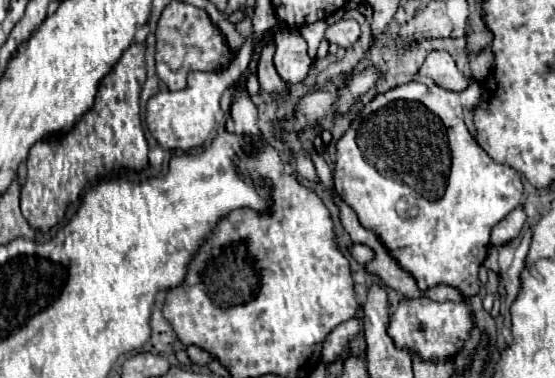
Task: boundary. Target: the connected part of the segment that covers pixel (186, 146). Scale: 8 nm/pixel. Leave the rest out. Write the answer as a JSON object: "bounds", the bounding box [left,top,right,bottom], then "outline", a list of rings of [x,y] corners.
{"bounds":[145,62,243,152],"outline":[[[233,62],[231,68],[223,72],[191,72],[185,90],[157,92],[147,104],[145,118],[147,118],[147,128],[153,134],[153,138],[159,142],[159,146],[163,150],[183,150],[183,152],[203,146],[209,132],[215,128],[217,112],[221,112],[219,108],[221,94],[225,92],[227,86],[231,86],[239,78],[241,72],[243,68],[241,70],[235,68]]]}

